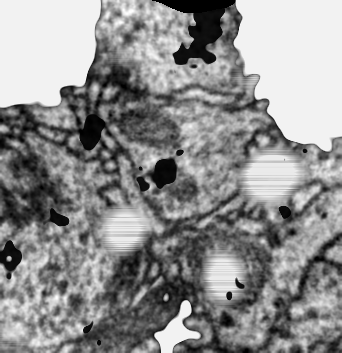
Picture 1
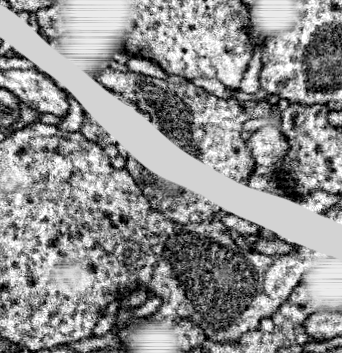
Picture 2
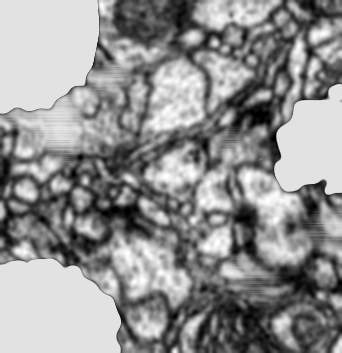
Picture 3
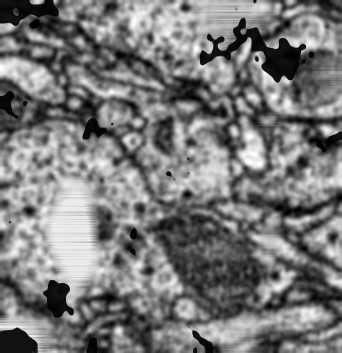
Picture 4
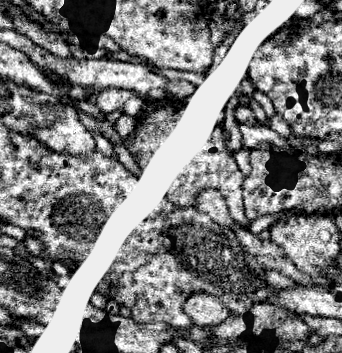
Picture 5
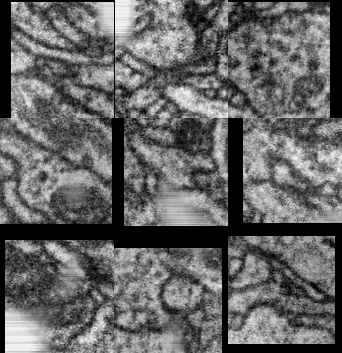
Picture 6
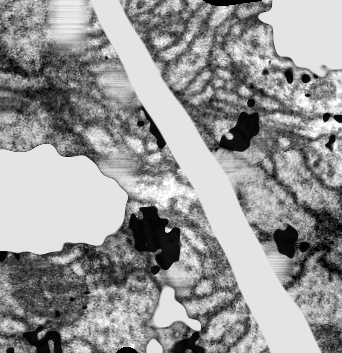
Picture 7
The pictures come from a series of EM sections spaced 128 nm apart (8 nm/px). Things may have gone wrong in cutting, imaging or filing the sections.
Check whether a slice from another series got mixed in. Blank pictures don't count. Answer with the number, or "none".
3

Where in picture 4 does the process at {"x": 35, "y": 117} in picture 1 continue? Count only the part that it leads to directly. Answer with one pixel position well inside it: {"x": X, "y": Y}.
{"x": 34, "y": 77}

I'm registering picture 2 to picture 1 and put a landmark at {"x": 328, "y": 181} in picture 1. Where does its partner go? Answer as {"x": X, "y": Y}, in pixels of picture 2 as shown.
{"x": 332, "y": 183}

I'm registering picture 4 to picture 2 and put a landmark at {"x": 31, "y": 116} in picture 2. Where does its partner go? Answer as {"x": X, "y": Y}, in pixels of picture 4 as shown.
{"x": 33, "y": 114}

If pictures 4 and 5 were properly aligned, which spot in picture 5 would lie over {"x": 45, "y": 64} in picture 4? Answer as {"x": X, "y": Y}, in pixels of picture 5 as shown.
{"x": 36, "y": 58}

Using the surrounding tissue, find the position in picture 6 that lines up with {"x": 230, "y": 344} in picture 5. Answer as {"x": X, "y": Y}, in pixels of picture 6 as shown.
{"x": 208, "y": 346}

